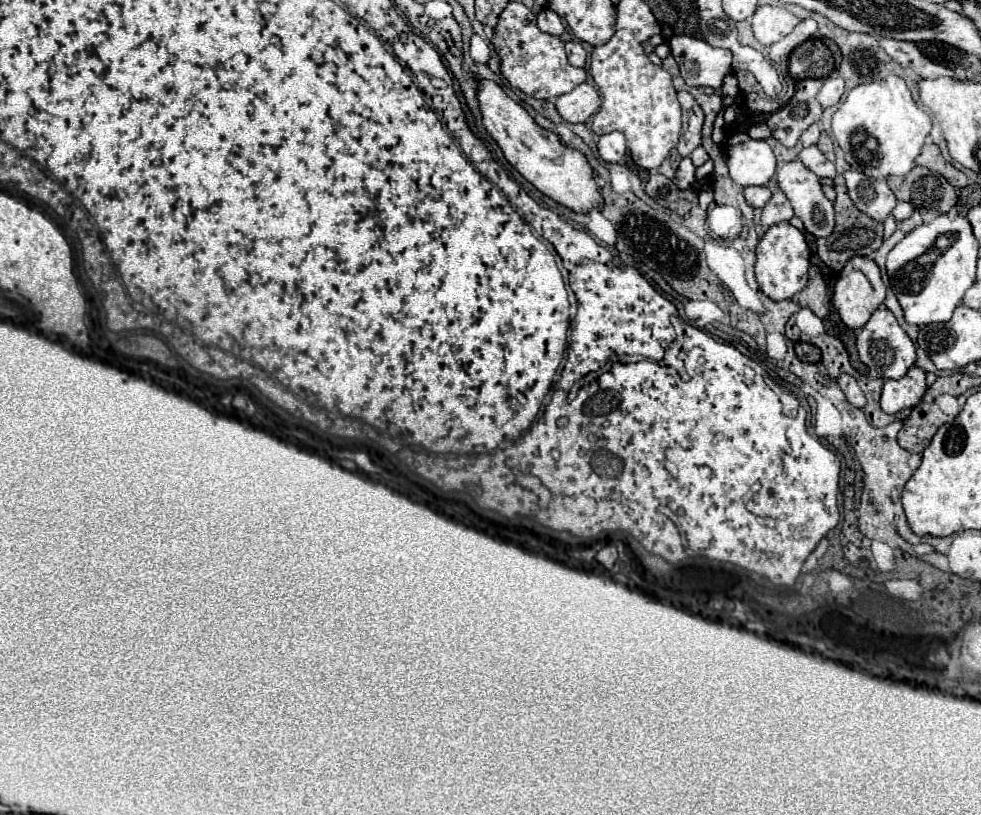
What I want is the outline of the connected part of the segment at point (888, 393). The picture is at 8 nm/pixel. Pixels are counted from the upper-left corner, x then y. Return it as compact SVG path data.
M911 367L903 379L889 379L881 391L881 409L885 413L899 413L901 409L915 407L927 389L925 371L919 367Z

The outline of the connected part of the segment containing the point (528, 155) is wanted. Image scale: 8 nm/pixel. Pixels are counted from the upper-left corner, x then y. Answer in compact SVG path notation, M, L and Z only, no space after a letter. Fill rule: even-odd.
M477 81L477 101L483 115L483 127L499 143L505 159L541 193L577 213L589 213L603 203L599 185L595 183L585 155L565 147L553 131L539 127L533 117L519 103L507 97L507 93L495 81Z

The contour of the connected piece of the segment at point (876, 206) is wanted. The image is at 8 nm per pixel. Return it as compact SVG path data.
M845 171L845 185L853 205L875 221L885 221L897 205L897 197L887 187L885 179L871 179L859 171Z

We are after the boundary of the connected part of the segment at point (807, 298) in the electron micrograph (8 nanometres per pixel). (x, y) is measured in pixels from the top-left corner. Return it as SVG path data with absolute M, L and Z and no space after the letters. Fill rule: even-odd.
M811 267L809 269L809 283L807 283L807 287L799 293L799 297L797 297L797 303L801 305L801 307L807 307L807 309L811 309L817 317L827 317L829 315L829 291L827 291L827 287L825 287L825 281L823 281L823 277L821 277L821 271L819 271L819 267Z

